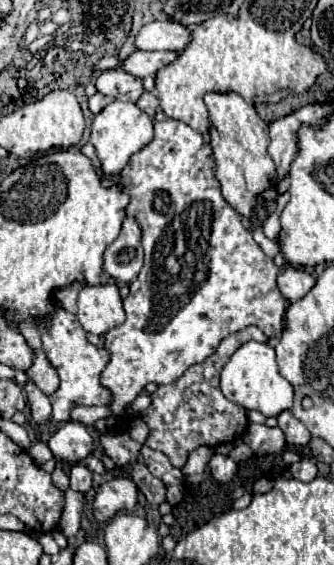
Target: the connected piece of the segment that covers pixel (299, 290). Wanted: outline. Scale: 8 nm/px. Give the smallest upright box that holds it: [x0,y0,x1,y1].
[278,267,316,301]

